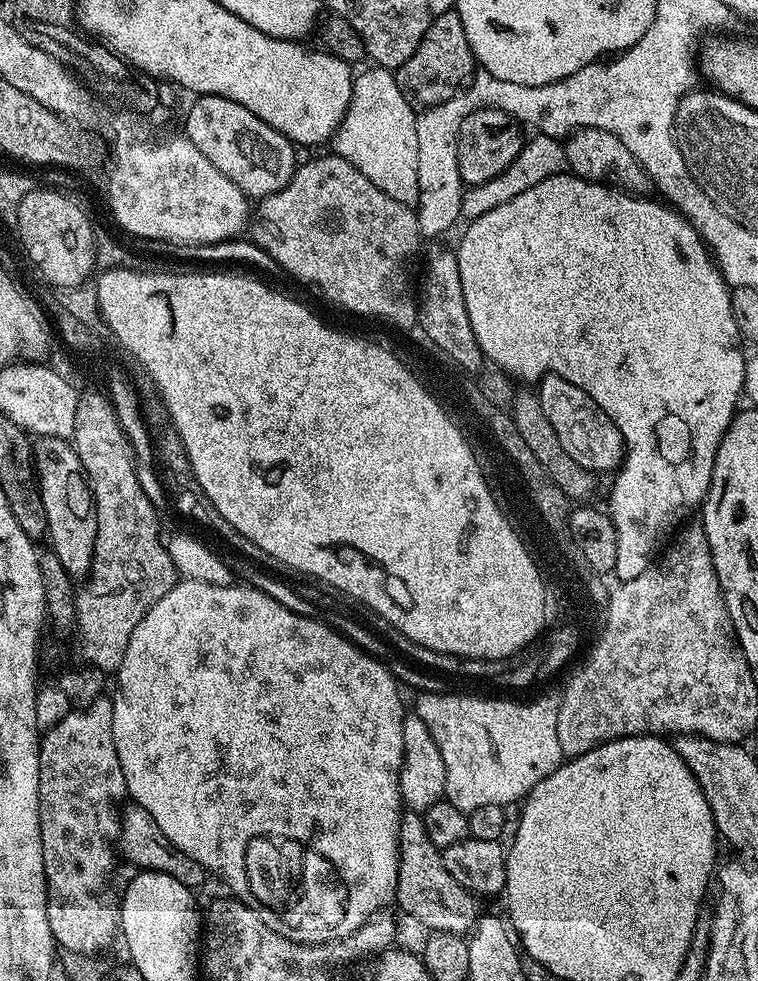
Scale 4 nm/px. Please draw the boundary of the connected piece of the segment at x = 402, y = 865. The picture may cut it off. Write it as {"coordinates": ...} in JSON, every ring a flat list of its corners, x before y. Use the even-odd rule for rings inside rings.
{"coordinates":[[405,811,400,818,398,830,400,861,398,862,398,882,395,903,412,920,417,920,424,930,433,932,471,933,476,921,482,915,481,901,473,892,466,891,450,874,444,865,441,849,430,842,426,834,424,817,421,813]]}

